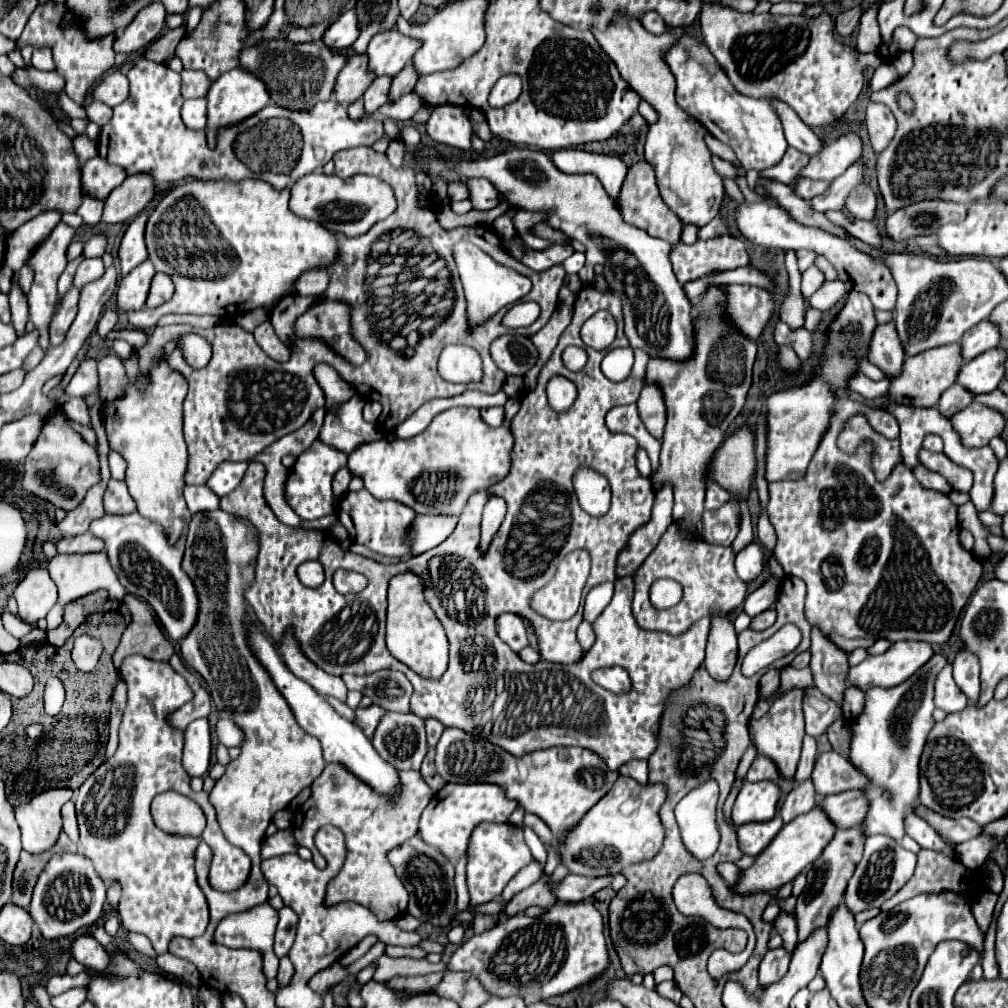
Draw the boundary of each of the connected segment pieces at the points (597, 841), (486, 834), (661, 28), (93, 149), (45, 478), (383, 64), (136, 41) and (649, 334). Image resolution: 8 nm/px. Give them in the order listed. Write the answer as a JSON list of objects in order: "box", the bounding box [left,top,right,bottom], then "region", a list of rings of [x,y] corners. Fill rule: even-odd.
[{"box":[559,777,667,877],"region":[[[619,777],[611,789],[583,819],[581,823],[559,843],[563,863],[571,873],[585,877],[613,877],[627,865],[649,861],[659,853],[663,845],[663,825],[659,809],[667,799],[667,787],[663,783],[639,785],[631,777]]]},{"box":[467,823,533,905],"region":[[[483,823],[481,827],[477,827],[469,841],[469,863],[467,863],[467,887],[469,887],[471,903],[477,905],[497,899],[505,889],[505,885],[517,875],[517,871],[531,861],[533,857],[523,841],[521,829],[511,827],[509,823],[503,825]]]},{"box":[641,11,667,35],"region":[[[655,11],[645,13],[645,17],[641,19],[641,23],[643,23],[643,27],[645,27],[647,31],[651,31],[651,33],[655,33],[655,35],[661,35],[661,33],[665,33],[665,31],[667,31],[665,21],[663,21]]]},{"box":[73,135,97,169],"region":[[[79,135],[77,139],[73,139],[73,149],[75,149],[75,155],[79,159],[79,169],[83,169],[83,165],[89,159],[97,157],[97,145],[87,135]]]},{"box":[21,408,99,511],"region":[[[58,408],[56,414],[45,421],[39,439],[25,459],[25,473],[21,479],[23,491],[53,503],[63,511],[71,511],[99,479],[99,457],[95,449],[67,423],[65,412]]]},{"box":[367,29,419,75],"region":[[[395,29],[377,33],[367,47],[369,65],[377,75],[397,75],[403,65],[411,63],[415,49],[419,49],[419,41],[413,37],[403,37],[403,33]]]},{"box":[115,1,165,53],"region":[[[157,1],[155,5],[147,5],[147,9],[141,9],[139,17],[135,17],[133,25],[127,27],[117,39],[115,39],[115,51],[117,53],[139,53],[149,43],[153,43],[165,25],[165,9],[163,3]]]},{"box":[417,147,695,361],"region":[[[423,147],[419,151],[417,165],[421,165],[421,169],[431,179],[439,175],[447,181],[459,181],[463,177],[487,177],[513,207],[525,209],[529,213],[545,213],[551,227],[561,229],[571,241],[579,241],[585,247],[587,261],[579,271],[583,281],[591,281],[593,265],[603,265],[603,277],[623,301],[625,335],[629,337],[631,347],[639,347],[651,357],[679,361],[693,353],[695,341],[691,303],[687,301],[681,283],[671,271],[671,245],[663,239],[651,237],[639,227],[625,223],[619,209],[615,209],[615,201],[605,189],[601,189],[601,181],[595,175],[567,175],[553,165],[549,153],[539,149],[511,149],[491,159],[461,161],[453,165],[439,159],[435,149]],[[669,341],[673,341],[673,355],[663,355],[661,351],[669,345]]]}]

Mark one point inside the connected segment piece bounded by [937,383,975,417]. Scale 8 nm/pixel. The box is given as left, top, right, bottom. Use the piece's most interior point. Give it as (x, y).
(956, 398)

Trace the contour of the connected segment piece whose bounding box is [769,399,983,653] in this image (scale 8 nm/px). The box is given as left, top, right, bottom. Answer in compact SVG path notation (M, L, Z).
M849 399L839 401L839 405L835 405L835 411L833 411L831 427L825 433L813 461L809 463L809 469L807 469L805 477L799 479L799 481L777 481L777 483L769 485L769 495L771 495L771 499L769 499L769 517L771 517L771 523L773 523L775 531L777 531L775 557L781 563L781 567L785 569L787 575L795 575L795 577L805 581L805 585L807 585L807 597L805 597L805 617L807 617L807 621L813 627L817 627L821 633L827 633L827 637L831 637L831 641L835 645L839 645L839 649L843 649L845 653L851 653L857 647L871 647L877 641L877 637L893 637L893 641L895 639L899 639L899 641L901 639L915 639L915 641L927 641L927 643L945 643L949 639L955 623L957 623L957 617L959 617L961 609L965 607L965 603L969 601L973 589L977 587L977 583L981 579L981 573L983 573L981 563L979 563L979 559L973 557L973 553L963 549L963 545L959 541L959 529L961 527L957 523L957 505L953 505L947 495L943 495L939 491L933 491L933 489L925 489L915 479L913 471L907 469L901 463L895 465L895 469L891 471L887 481L877 483L875 477L873 477L873 471L871 471L871 459L869 459L869 447L867 445L863 445L857 451L857 455L845 455L843 451L839 451L837 435L843 431L843 425L847 423L847 417L851 417L849 411L867 415L867 419L871 421L871 427L877 429L877 433L885 435L887 439L897 439L899 437L899 423L897 423L895 417L891 417L891 413L887 413L883 409L871 409L869 405L859 405L857 401L849 403Z

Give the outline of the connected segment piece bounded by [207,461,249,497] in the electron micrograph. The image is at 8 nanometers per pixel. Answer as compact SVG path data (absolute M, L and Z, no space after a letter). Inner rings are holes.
M225 461L223 465L219 465L219 469L215 469L215 473L211 475L211 479L207 481L207 485L219 495L227 495L231 493L231 489L239 487L239 481L243 479L243 473L247 471L249 463L233 463L233 461Z

